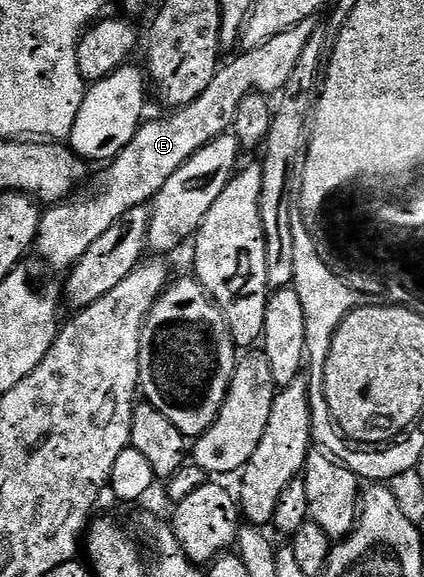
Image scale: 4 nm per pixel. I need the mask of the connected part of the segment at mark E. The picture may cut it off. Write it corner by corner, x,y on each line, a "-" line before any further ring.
315,18
304,20
290,31
274,36
262,47
243,50
239,54
241,57
234,58
229,65
228,62
221,64
216,70
214,79
210,79
210,87
206,87
206,91
202,91
202,95
194,103
190,103
184,109
169,112
167,114
169,117
164,117
161,121
145,120
140,130
134,135
134,139
130,139
126,148
107,166
108,173
101,175
100,182
97,183
93,193
88,193
85,197
73,196
69,200
53,204
43,210
40,230
35,239
35,252
40,252
41,259
48,261
50,268
71,270
72,266
82,259
82,255
90,251
90,243
96,242
103,233
110,231
110,227
114,227
114,223
118,223
118,219
122,219
126,211
139,205
148,205
152,198
158,195
158,191
166,187
166,179
170,179
170,175
174,175
178,167
187,163
203,145
209,145
216,137
225,136
235,126
238,107
248,98
249,93
276,95
283,92
286,82
293,75
294,68
302,57
302,52
305,51
307,43
319,27
319,22

